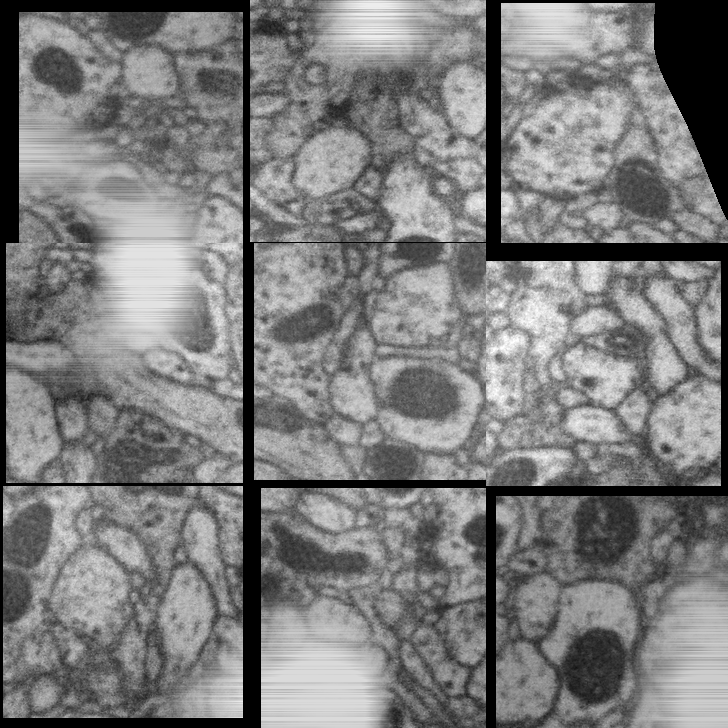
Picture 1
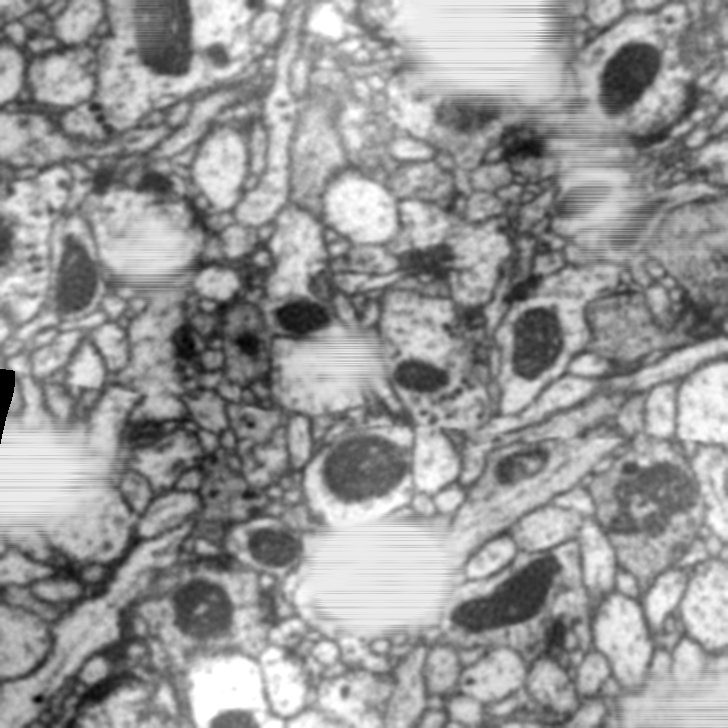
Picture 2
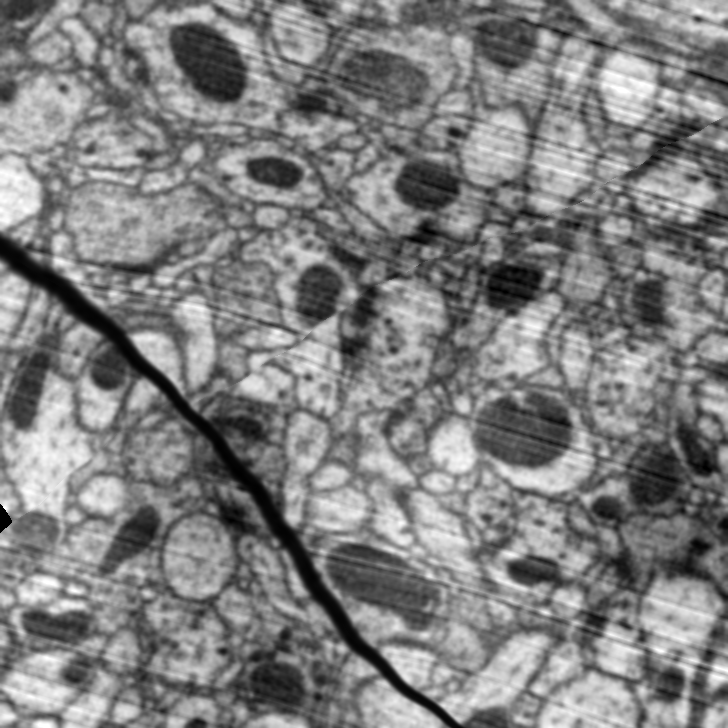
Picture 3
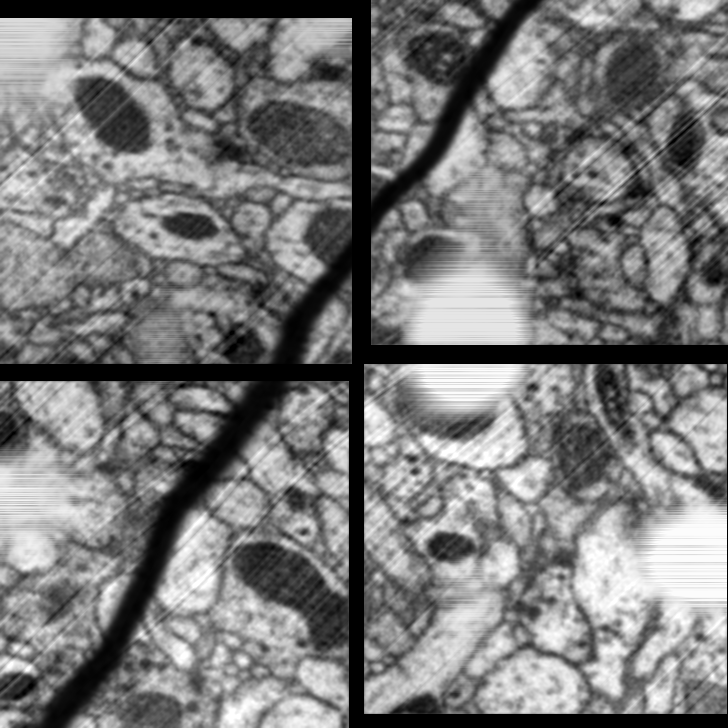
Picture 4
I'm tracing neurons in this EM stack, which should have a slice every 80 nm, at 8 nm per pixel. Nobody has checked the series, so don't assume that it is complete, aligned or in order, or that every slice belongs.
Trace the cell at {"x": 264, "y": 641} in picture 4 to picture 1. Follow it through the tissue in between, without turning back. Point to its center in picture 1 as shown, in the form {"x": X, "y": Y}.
{"x": 280, "y": 550}

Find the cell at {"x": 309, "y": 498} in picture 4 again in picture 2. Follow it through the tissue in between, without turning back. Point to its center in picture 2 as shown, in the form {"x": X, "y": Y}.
{"x": 499, "y": 554}

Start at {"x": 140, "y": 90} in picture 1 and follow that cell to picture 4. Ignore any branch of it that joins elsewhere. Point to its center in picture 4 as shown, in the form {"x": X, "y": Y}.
{"x": 200, "y": 74}

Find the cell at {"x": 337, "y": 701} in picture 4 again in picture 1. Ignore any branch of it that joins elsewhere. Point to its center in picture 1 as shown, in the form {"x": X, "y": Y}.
{"x": 334, "y": 622}

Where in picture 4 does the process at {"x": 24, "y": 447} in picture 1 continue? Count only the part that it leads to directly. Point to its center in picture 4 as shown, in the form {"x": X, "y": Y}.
{"x": 58, "y": 396}

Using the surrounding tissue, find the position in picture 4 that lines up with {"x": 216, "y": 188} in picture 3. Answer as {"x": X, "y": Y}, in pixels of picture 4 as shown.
{"x": 122, "y": 238}

